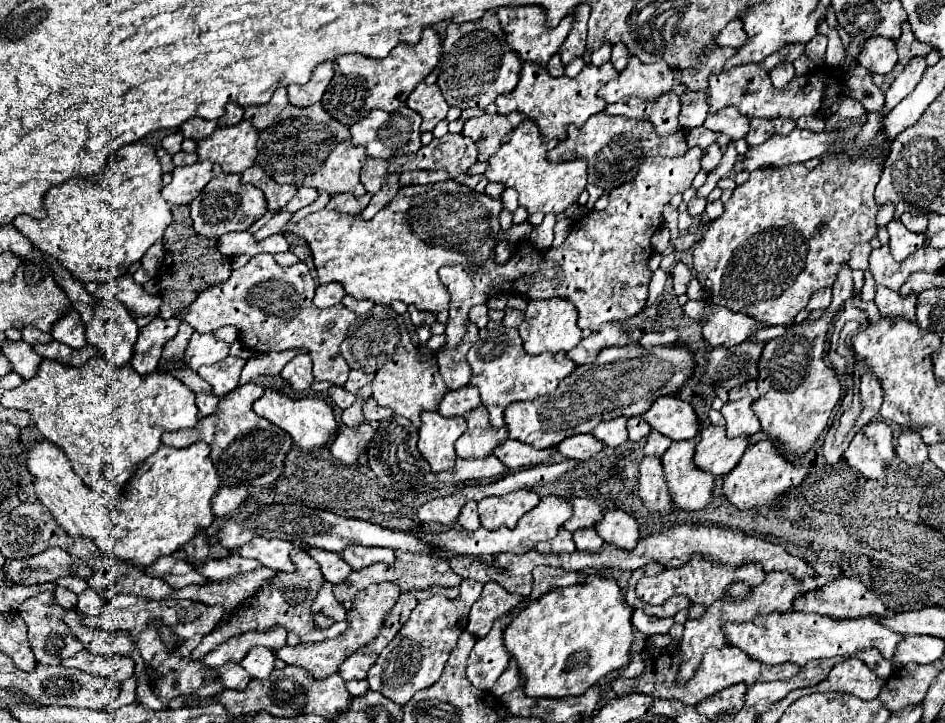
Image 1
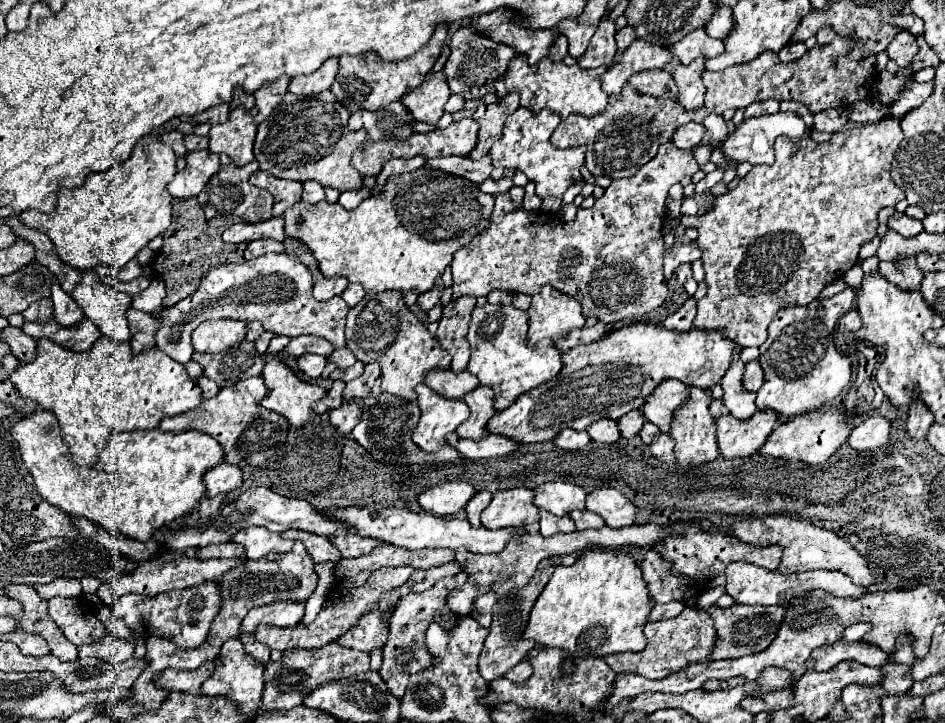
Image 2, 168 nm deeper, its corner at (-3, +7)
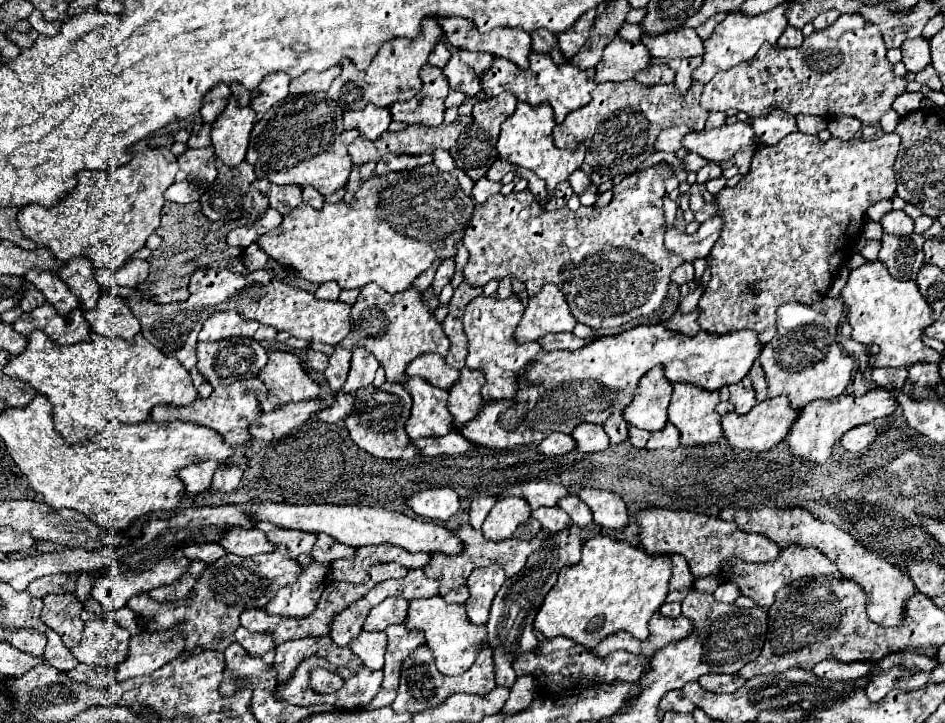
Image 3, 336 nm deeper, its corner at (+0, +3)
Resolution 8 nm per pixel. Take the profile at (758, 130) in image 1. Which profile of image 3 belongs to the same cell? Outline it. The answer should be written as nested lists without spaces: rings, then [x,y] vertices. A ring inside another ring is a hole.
[[[797,116],[799,130],[807,134],[819,134],[821,130],[827,128],[827,118],[817,118],[817,116]]]

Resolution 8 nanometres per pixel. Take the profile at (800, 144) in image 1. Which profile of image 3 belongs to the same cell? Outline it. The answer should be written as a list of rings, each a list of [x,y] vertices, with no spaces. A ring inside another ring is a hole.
[[[737,122],[733,126],[725,124],[699,134],[691,132],[683,138],[683,146],[689,152],[699,154],[711,162],[727,162],[739,148],[749,144],[753,144],[753,128],[747,122]]]

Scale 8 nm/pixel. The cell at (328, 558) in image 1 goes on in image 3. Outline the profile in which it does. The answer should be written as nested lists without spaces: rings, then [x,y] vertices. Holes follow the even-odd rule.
[[[273,528],[267,532],[267,538],[271,544],[283,544],[289,550],[289,556],[297,558],[303,552],[311,552],[315,544],[315,534],[301,532],[301,530],[285,530],[285,528]]]

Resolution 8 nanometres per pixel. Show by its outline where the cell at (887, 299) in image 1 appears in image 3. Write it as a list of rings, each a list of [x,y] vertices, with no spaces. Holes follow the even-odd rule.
[[[883,234],[879,260],[889,268],[889,272],[899,280],[913,280],[919,268],[925,264],[923,258],[923,234],[893,236]]]

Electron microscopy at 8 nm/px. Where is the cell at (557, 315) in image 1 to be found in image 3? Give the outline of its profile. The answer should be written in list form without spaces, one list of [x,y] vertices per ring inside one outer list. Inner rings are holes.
[[[545,284],[537,296],[529,298],[515,330],[515,342],[535,342],[549,332],[571,332],[575,324],[577,320],[569,312],[563,292],[555,284]]]

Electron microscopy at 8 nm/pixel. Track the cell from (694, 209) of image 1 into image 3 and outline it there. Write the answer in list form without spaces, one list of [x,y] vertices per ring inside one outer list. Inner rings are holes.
[[[709,162],[709,164],[705,164],[699,172],[697,172],[697,184],[705,184],[707,180],[713,180],[713,178],[721,178],[723,176],[723,172],[721,172],[721,168],[719,168],[719,164],[713,164],[713,162]]]

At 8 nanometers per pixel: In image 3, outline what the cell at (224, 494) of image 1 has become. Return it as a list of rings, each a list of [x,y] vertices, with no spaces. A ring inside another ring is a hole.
[[[207,460],[201,464],[191,464],[191,466],[181,468],[181,474],[177,474],[177,476],[181,478],[181,482],[185,484],[185,490],[189,494],[199,494],[211,486],[211,478],[213,478],[217,466],[219,466],[219,462]]]

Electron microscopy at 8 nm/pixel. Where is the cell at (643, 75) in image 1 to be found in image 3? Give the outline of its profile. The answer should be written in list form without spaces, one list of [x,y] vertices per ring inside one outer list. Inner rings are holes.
[[[617,36],[605,46],[603,58],[595,66],[595,82],[625,82],[631,80],[639,70],[645,70],[649,64],[651,56],[645,44],[629,44]]]

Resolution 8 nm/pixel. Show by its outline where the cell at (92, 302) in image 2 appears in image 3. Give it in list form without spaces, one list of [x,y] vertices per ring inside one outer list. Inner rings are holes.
[[[75,256],[65,264],[59,276],[69,284],[71,292],[81,300],[85,310],[91,310],[99,300],[99,284],[93,278],[93,264],[89,258]]]

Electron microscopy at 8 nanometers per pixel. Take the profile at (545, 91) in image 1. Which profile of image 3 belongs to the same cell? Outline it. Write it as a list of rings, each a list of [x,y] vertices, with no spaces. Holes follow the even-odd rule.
[[[537,52],[529,54],[529,62],[531,62],[531,66],[527,70],[521,70],[509,60],[495,58],[493,68],[489,68],[489,72],[481,74],[483,90],[487,92],[487,96],[497,96],[497,94],[509,90],[517,96],[519,102],[529,102],[533,106],[537,106],[541,102],[549,102],[555,112],[555,122],[563,122],[569,112],[589,104],[591,90],[597,86],[593,80],[593,76],[595,76],[593,68],[581,70],[581,68],[573,66],[571,62],[565,62],[559,66],[551,60],[549,54],[537,54]]]

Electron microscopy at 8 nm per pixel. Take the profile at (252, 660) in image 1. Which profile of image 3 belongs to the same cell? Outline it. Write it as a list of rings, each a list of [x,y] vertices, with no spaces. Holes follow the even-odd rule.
[[[237,628],[235,632],[235,638],[237,642],[255,658],[261,658],[265,652],[273,650],[275,644],[273,644],[273,636],[269,636],[269,632],[261,632],[261,634],[253,634],[249,632],[247,628]]]

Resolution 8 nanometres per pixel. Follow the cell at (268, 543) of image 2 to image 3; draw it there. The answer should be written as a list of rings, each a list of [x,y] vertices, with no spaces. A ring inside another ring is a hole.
[[[233,526],[231,530],[227,530],[225,536],[219,540],[219,544],[225,548],[225,552],[237,556],[255,556],[275,550],[275,546],[267,540],[263,530],[241,526]]]

